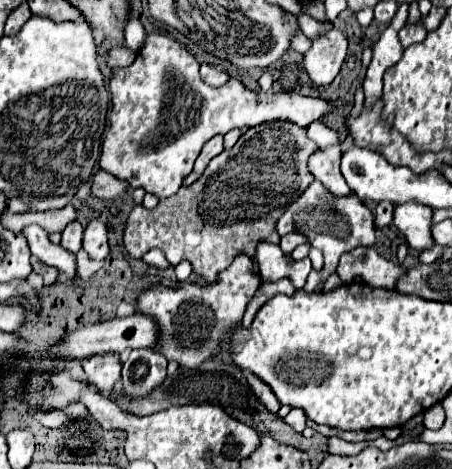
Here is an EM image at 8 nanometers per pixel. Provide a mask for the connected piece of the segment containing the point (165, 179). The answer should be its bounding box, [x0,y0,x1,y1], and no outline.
[98,34,336,200]

